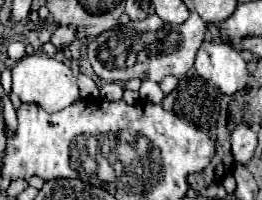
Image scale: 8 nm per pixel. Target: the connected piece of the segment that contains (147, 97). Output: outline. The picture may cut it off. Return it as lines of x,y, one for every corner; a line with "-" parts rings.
143,80
141,88
139,88
139,94
141,94
141,100
143,100
143,102
161,104
163,100
163,92
161,92
159,84
155,84
155,82
151,82
151,80

